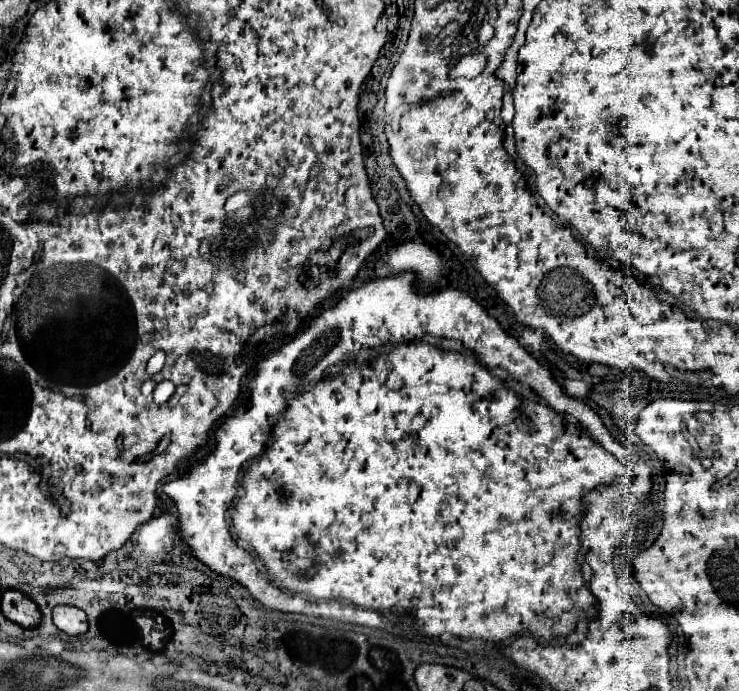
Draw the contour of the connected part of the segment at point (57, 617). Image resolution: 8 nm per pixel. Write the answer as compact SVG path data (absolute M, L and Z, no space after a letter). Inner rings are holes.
M66 604L54 606L52 622L68 636L78 636L88 630L88 620L86 620L84 610L74 608L74 606L66 606Z

